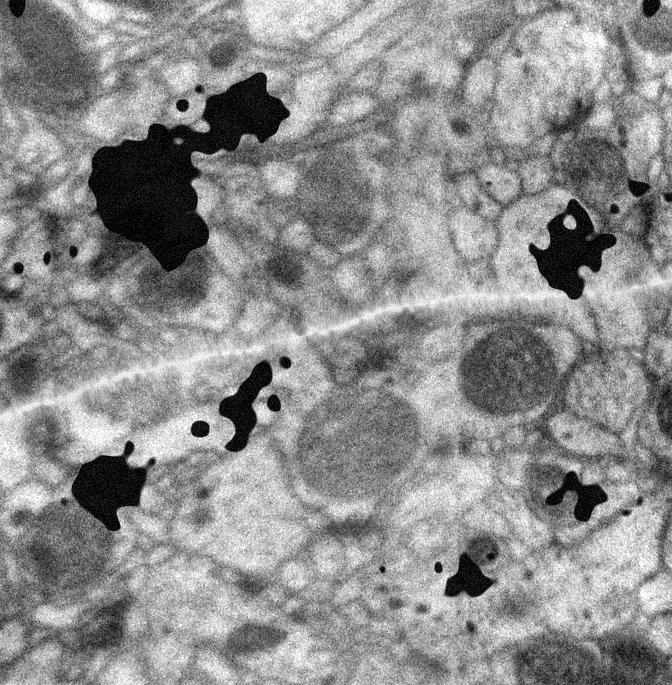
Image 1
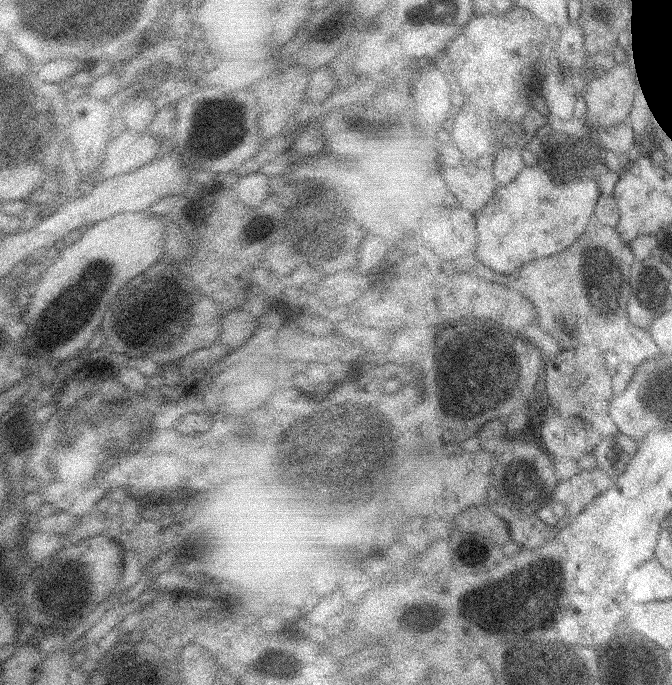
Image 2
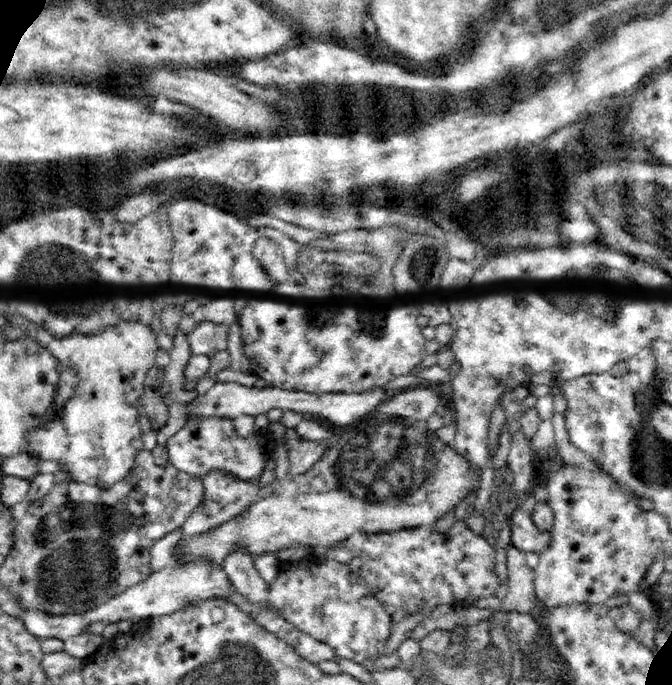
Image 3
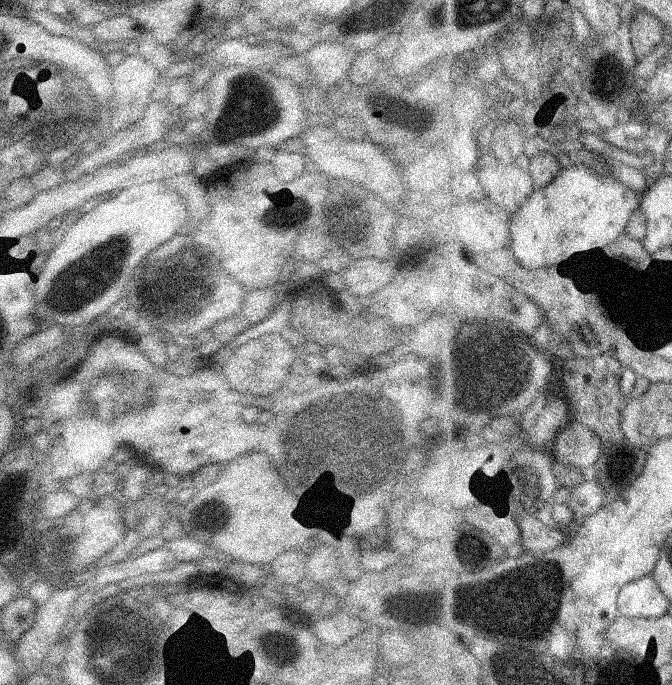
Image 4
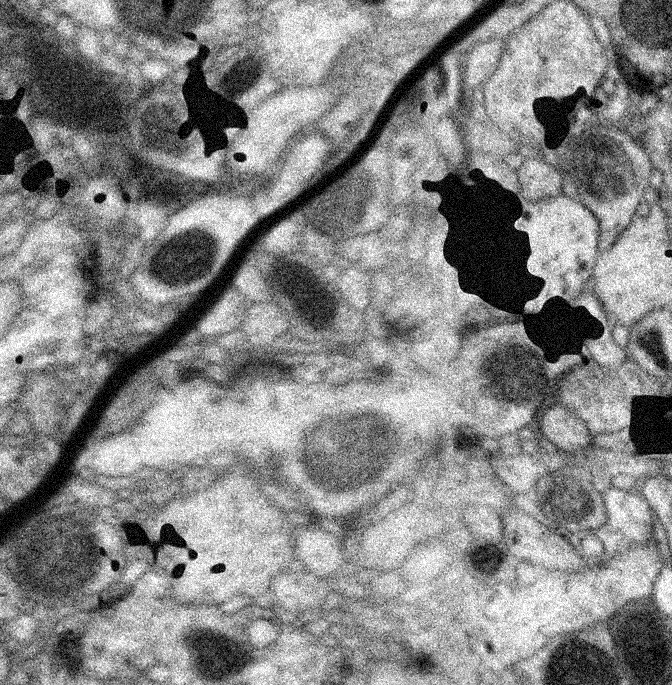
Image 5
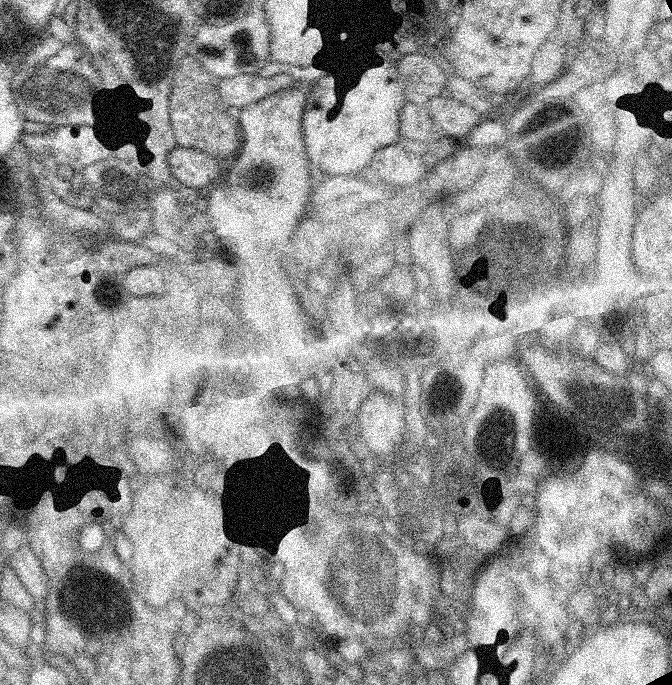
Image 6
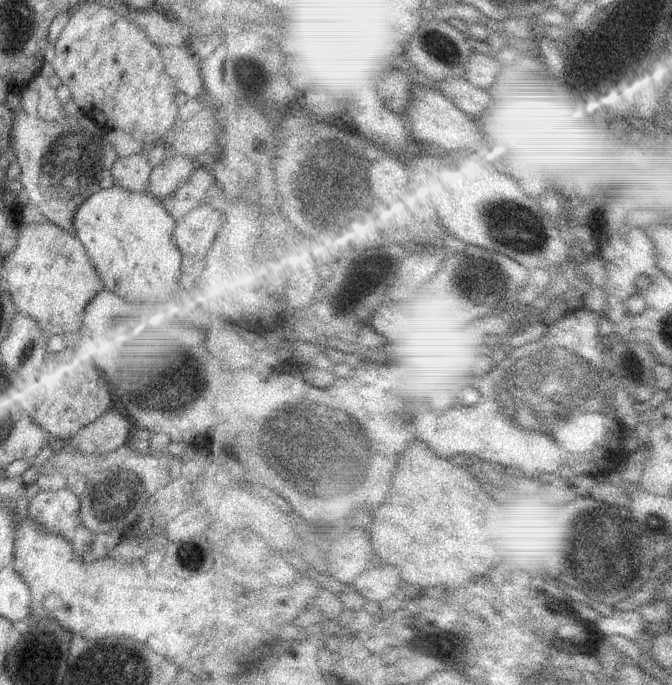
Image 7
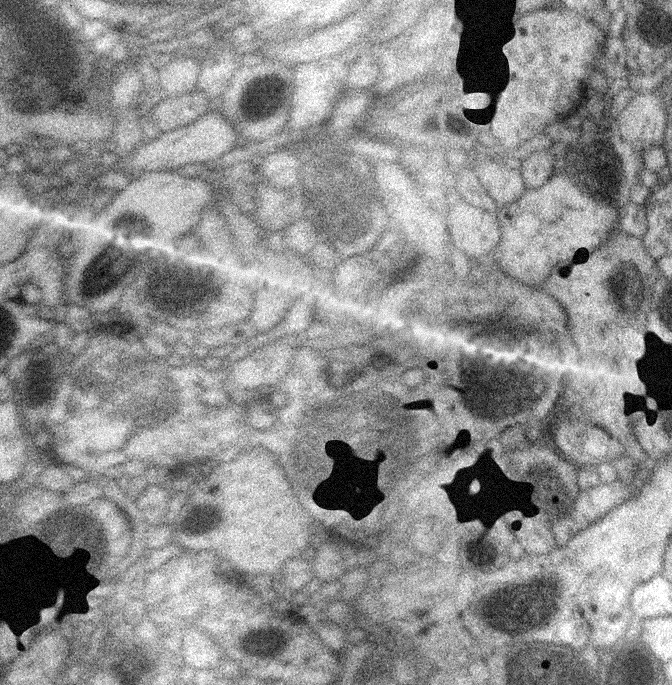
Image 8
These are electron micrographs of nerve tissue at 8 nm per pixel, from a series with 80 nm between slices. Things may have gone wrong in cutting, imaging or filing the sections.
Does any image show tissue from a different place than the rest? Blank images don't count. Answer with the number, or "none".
3

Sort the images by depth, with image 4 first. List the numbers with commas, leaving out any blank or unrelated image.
4, 2, 8, 1, 7, 5, 6

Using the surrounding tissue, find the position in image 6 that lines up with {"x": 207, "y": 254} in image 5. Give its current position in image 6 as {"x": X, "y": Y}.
{"x": 489, "y": 432}

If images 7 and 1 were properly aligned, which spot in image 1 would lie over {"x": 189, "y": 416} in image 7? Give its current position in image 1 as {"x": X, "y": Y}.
{"x": 484, "y": 412}

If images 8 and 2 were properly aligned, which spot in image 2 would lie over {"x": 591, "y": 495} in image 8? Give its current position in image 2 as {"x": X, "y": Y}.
{"x": 578, "y": 486}

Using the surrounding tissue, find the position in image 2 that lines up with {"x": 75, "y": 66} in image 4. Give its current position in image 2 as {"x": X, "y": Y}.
{"x": 30, "y": 108}

